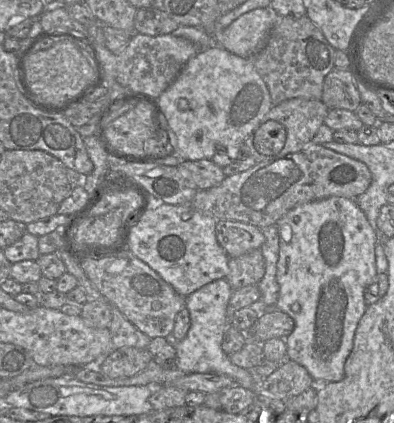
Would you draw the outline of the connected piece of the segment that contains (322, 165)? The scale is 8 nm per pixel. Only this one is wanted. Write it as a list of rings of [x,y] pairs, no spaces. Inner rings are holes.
[[[311,143],[301,151],[225,177],[217,186],[198,190],[190,206],[219,220],[239,221],[264,228],[276,224],[291,209],[332,196],[355,199],[370,186],[372,174],[357,159]]]

